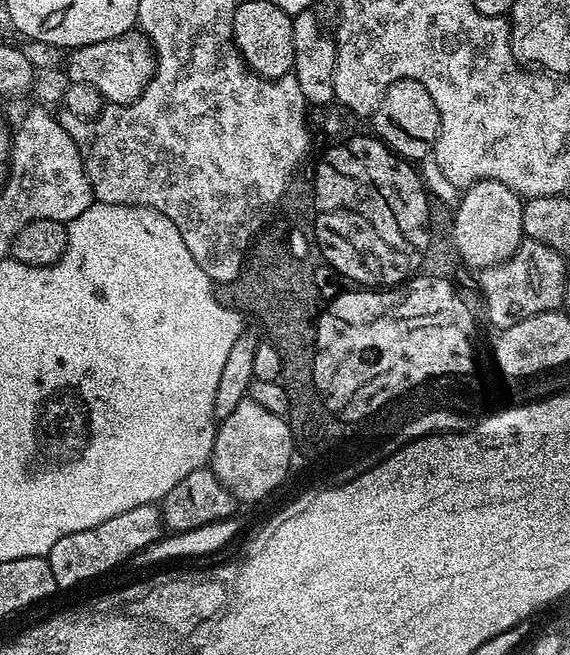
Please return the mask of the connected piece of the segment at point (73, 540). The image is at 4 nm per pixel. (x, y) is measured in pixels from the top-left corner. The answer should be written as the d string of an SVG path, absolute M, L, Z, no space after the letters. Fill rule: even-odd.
M155 503L139 504L137 508L118 512L114 518L101 520L98 526L66 534L58 538L58 542L54 542L46 557L52 583L57 589L84 584L87 580L118 567L123 560L131 561L137 552L160 540L161 536L160 510Z

